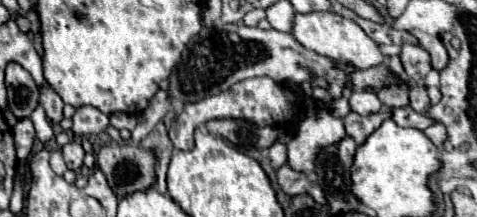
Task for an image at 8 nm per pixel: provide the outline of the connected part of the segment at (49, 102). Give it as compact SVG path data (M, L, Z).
M50 87L42 89L42 93L40 93L40 103L42 103L42 107L44 107L48 119L50 119L54 125L60 125L64 103L62 103L62 99L58 97L58 93L54 93Z

